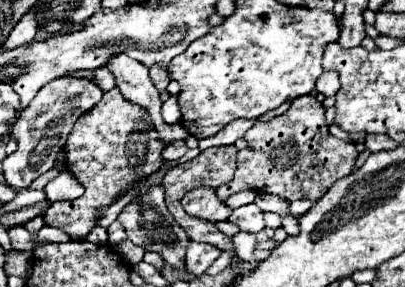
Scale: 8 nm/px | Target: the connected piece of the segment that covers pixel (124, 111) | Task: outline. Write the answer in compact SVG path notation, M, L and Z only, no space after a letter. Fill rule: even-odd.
M118 88L104 92L102 102L76 120L64 146L66 168L78 178L86 192L72 202L54 202L42 216L44 224L60 228L72 240L84 240L120 192L140 184L164 164L160 152L166 144L158 140L154 128L140 132L140 120L144 122L144 110L124 100Z

